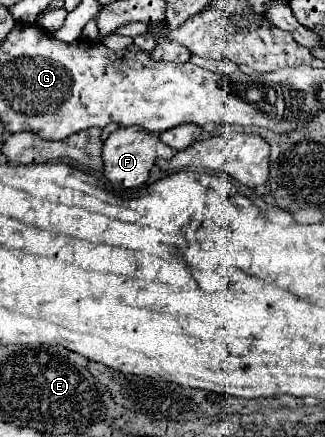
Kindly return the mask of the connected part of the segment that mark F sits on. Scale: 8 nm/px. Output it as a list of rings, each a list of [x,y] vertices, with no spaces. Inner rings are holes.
[[[119,128],[109,134],[109,138],[103,144],[103,174],[109,182],[119,184],[123,188],[137,188],[149,178],[149,170],[153,168],[157,158],[171,160],[173,148],[163,144],[157,134],[141,132],[141,128]]]

